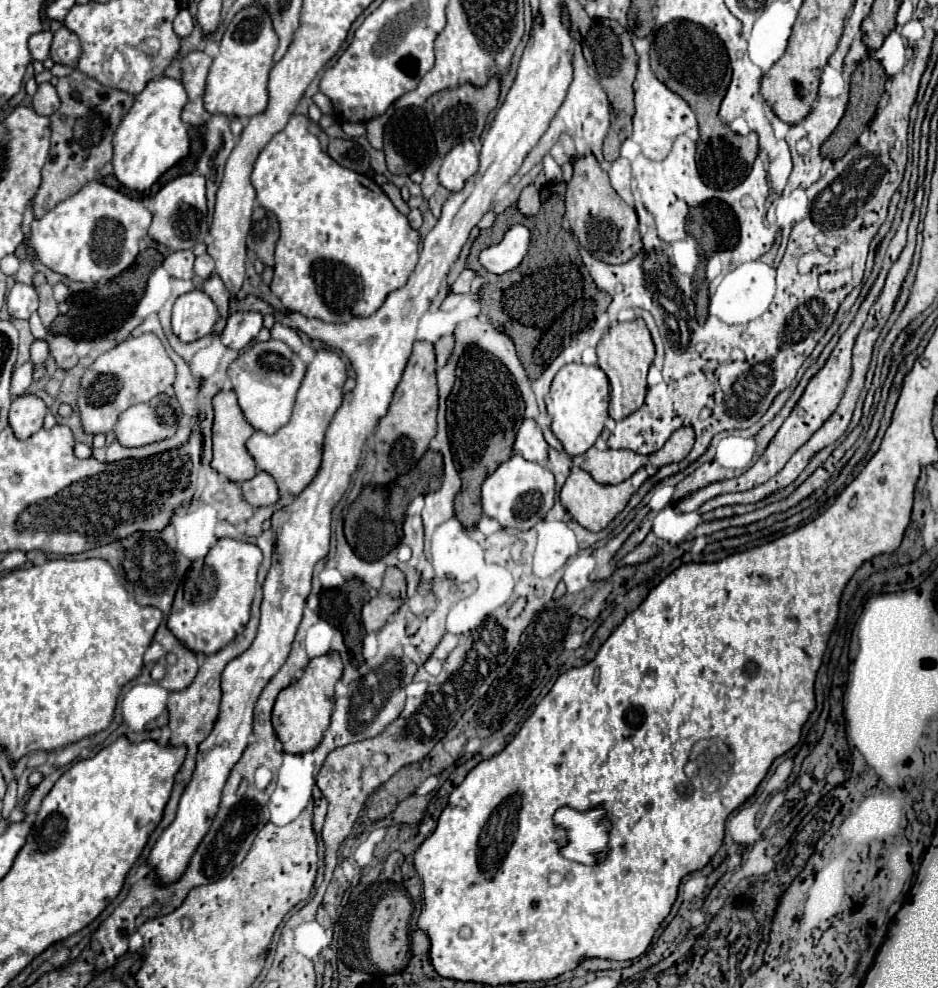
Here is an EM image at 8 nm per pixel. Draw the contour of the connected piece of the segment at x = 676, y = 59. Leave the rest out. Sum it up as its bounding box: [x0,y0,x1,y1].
[649,20,759,190]

